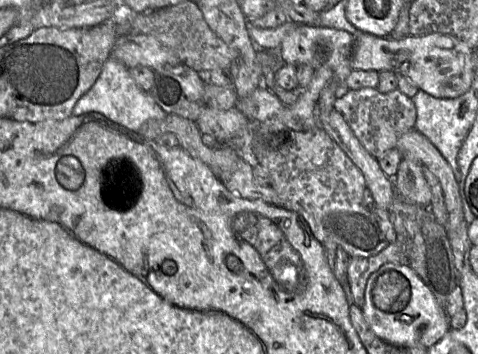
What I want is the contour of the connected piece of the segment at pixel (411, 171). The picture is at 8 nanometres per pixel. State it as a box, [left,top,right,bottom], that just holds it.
[393,158,431,207]

